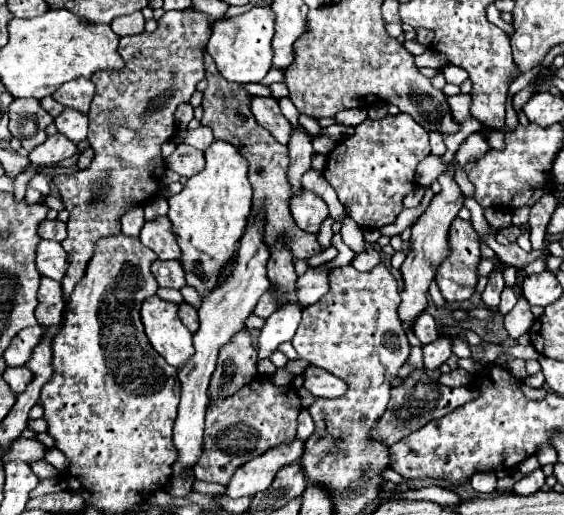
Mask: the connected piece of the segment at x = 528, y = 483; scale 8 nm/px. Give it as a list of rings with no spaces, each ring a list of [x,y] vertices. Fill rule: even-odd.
[[[541,469],[525,475],[519,483],[513,485],[513,493],[517,495],[533,495],[535,491],[539,491],[545,485],[545,475]]]

